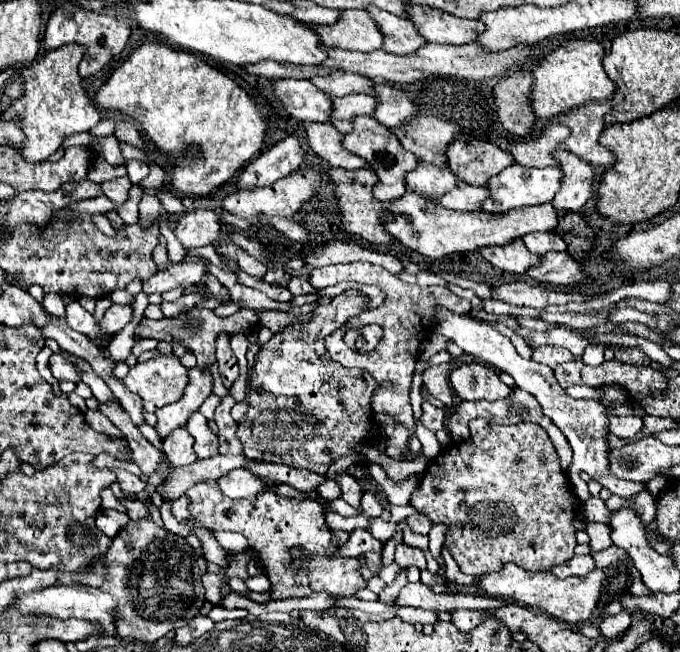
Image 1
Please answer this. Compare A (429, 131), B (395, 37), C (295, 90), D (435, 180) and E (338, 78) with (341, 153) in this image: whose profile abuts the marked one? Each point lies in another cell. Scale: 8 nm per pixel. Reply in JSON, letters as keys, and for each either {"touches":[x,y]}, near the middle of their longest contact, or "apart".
{"A":"apart","B":"apart","C":{"touches":[317,122]},"D":"apart","E":"apart"}

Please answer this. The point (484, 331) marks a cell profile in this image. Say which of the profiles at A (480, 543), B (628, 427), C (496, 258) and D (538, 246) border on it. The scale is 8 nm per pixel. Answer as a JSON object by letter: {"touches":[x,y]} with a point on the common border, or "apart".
{"A":{"touches":[572,488]},"B":{"touches":[608,420]},"C":"apart","D":"apart"}

